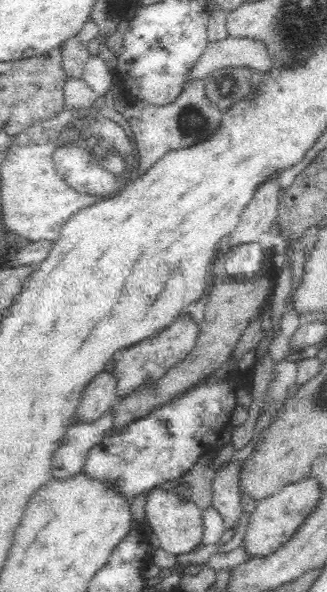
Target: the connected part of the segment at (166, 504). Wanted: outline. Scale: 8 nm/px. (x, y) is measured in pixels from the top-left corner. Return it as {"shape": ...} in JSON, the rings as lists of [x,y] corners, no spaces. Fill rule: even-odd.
{"shape":[[[153,487],[147,491],[145,518],[151,526],[154,544],[172,554],[196,550],[203,535],[203,510],[195,503],[181,500],[170,487]]]}

